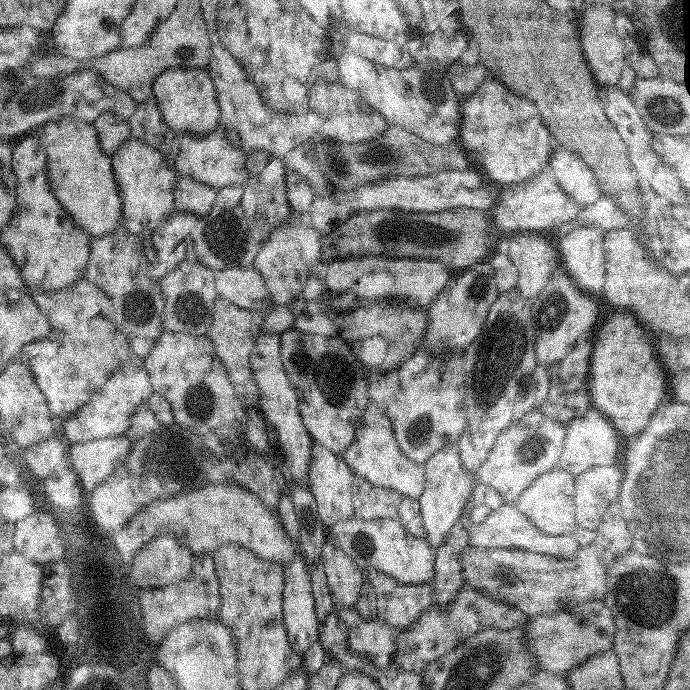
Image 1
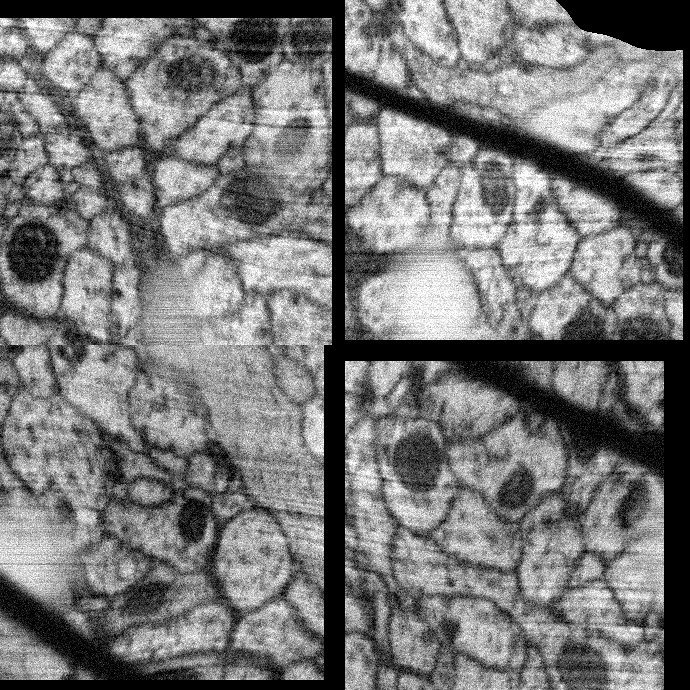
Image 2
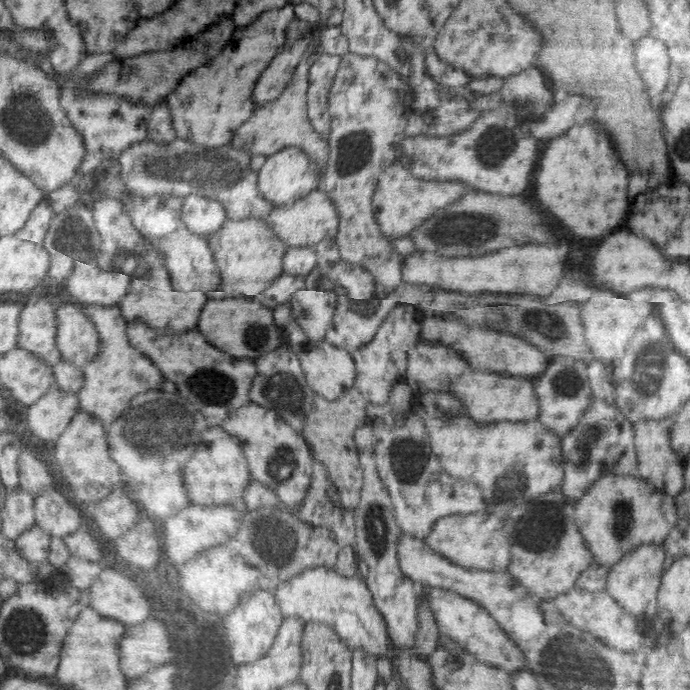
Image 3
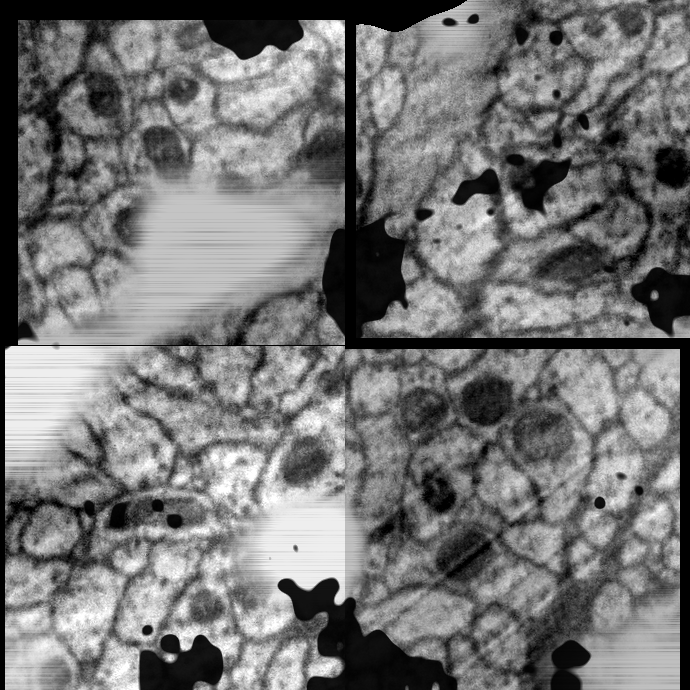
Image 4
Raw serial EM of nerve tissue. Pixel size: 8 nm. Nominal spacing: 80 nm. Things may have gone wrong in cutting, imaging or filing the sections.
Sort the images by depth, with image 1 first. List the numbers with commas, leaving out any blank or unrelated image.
1, 2, 4, 3

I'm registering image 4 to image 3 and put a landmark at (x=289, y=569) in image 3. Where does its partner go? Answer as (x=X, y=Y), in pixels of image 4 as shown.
(x=446, y=585)

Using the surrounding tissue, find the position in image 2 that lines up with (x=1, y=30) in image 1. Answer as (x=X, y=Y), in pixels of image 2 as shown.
(x=469, y=107)

